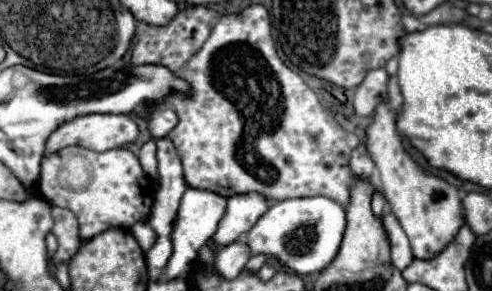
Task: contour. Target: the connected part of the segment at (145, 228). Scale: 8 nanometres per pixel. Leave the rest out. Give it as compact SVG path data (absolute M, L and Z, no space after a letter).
M136 222L134 226L130 226L130 232L136 236L140 248L146 252L152 248L152 226L148 222Z

